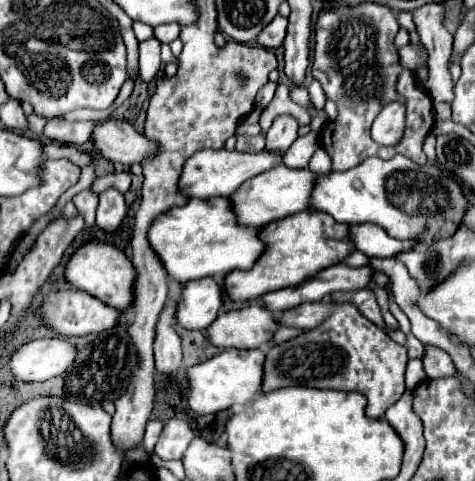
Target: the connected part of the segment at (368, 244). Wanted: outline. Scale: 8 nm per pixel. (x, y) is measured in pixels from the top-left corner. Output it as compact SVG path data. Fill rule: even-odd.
M374 223L352 225L348 231L348 239L356 251L362 251L370 257L396 257L422 245L422 241L418 239L392 239L382 227L376 227Z

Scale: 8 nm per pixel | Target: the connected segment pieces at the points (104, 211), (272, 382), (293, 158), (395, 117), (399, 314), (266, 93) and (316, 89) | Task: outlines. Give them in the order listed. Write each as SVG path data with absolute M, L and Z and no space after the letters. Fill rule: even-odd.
M106 189L100 193L96 225L104 231L114 231L124 221L126 211L128 211L128 207L124 203L124 195L116 189Z
M334 303L334 307L336 311L332 311L320 327L268 349L260 393L290 385L358 391L368 399L368 417L378 419L404 391L404 369L408 363L406 349L368 321L352 303Z
M310 131L304 137L298 137L296 143L292 143L292 147L284 153L282 163L294 169L306 169L310 157L314 155L314 151L320 147L318 143L318 135L314 131Z
M392 101L384 105L372 123L372 139L380 145L394 147L396 143L400 143L404 135L404 119L406 119L404 103Z
M389 282L386 291L389 295L389 311L393 314L393 316L397 319L400 330L403 333L410 333L411 331L411 325L408 317L402 312L402 310L399 308L397 303L394 300L394 296L392 295L392 290L391 290L391 283Z
M268 83L264 89L260 89L260 93L256 95L256 105L258 107L266 107L270 101L272 101L272 97L274 97L274 93L276 93L276 83Z
M316 79L312 81L312 85L308 87L308 91L310 91L310 99L312 99L314 107L322 109L324 103L326 103L326 95L324 95L324 91L322 91L322 87L320 87L320 83Z

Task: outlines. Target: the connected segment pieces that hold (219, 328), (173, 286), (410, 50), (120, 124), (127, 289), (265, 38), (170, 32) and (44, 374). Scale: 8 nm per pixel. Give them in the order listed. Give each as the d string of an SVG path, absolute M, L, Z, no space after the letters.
M250 305L238 311L220 313L214 323L204 329L204 335L214 347L256 349L268 343L276 327L274 313L260 305Z
M170 281L170 293L168 303L164 311L160 313L158 325L156 325L156 341L154 341L154 359L156 359L156 373L158 375L174 375L176 369L182 363L182 347L180 337L174 331L174 311L176 301L180 297L182 283Z
M406 45L398 53L400 53L400 65L404 69L410 69L410 71L414 71L422 61L426 61L426 49L424 47Z
M122 119L96 121L92 141L94 149L102 157L124 165L142 163L144 157L152 155L156 149L144 135L140 135L130 123Z
M92 239L92 241L80 245L64 267L64 279L74 289L82 289L114 309L128 309L128 303L132 301L134 267L132 267L130 259L124 255L124 251L120 251L114 245L104 243L104 241Z
M276 15L276 19L264 27L264 31L258 35L258 45L266 47L266 49L278 49L284 43L286 37L286 27L288 27L288 19L282 15Z
M168 23L168 25L160 25L154 29L154 37L164 45L164 43L172 43L180 33L180 25L178 23Z
M44 337L18 347L8 361L8 369L16 381L48 381L64 373L74 363L76 351L68 339Z

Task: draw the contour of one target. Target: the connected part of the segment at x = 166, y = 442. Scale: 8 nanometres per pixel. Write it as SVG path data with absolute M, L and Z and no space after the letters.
M170 419L164 425L164 431L154 447L154 453L160 459L176 459L178 461L184 457L184 451L190 447L192 439L194 439L194 433L188 427L188 423L180 421L180 419Z

